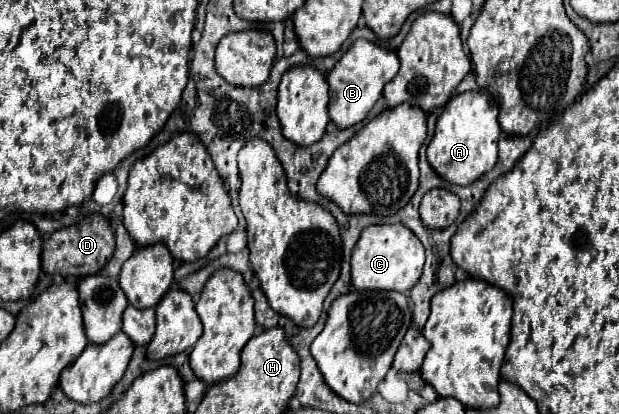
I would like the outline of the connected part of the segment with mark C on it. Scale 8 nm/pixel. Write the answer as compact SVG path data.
M371 225L361 231L361 237L351 257L351 283L357 291L381 289L409 293L421 277L425 263L425 249L417 235L405 225Z

